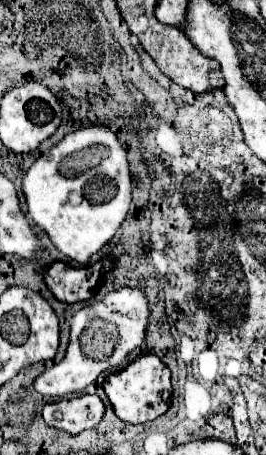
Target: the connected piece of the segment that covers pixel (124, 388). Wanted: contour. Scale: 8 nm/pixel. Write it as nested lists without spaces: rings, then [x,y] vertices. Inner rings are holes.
[[[144,354],[144,356],[136,358],[122,372],[110,374],[104,380],[104,392],[110,398],[114,412],[120,420],[130,422],[130,424],[144,424],[144,422],[156,420],[158,416],[166,414],[170,408],[170,398],[172,398],[170,370],[158,356]]]

